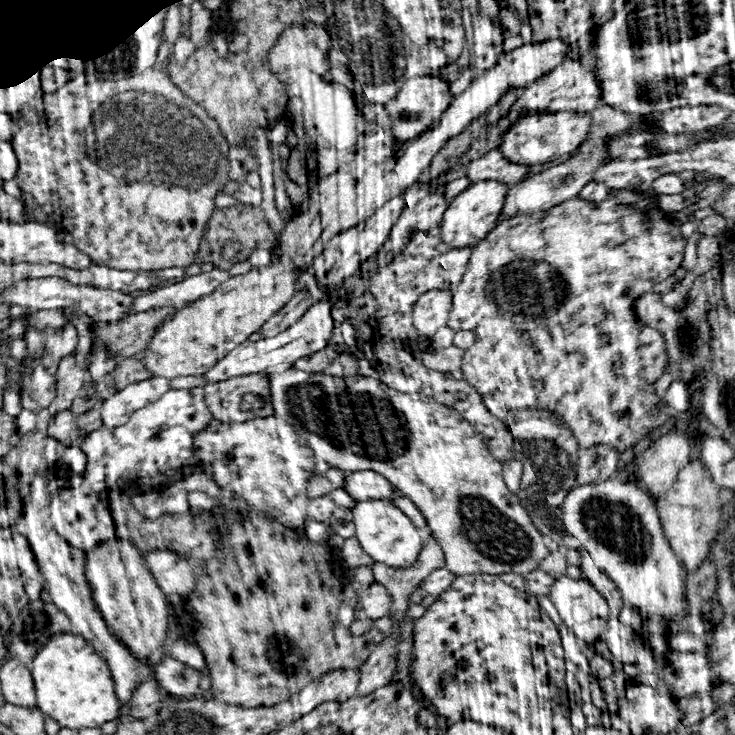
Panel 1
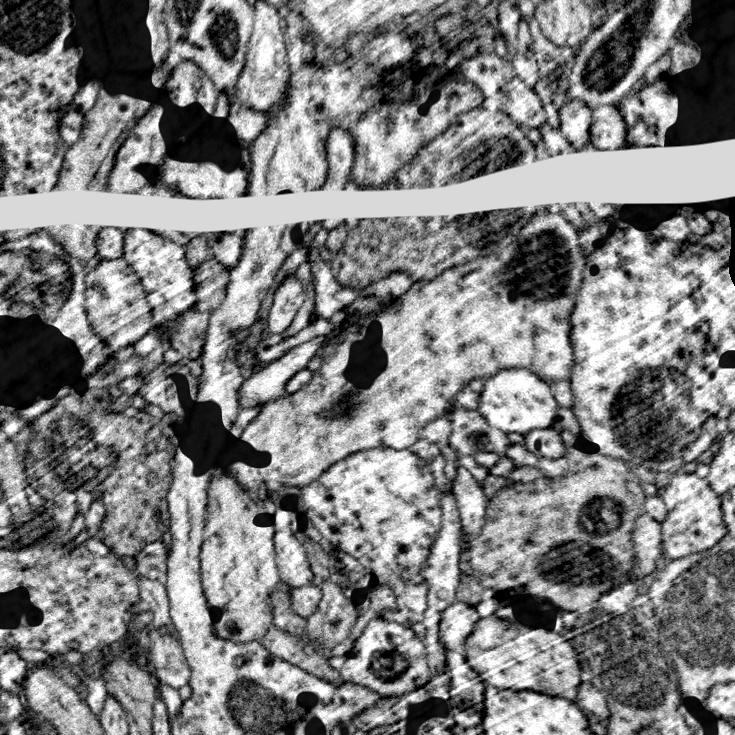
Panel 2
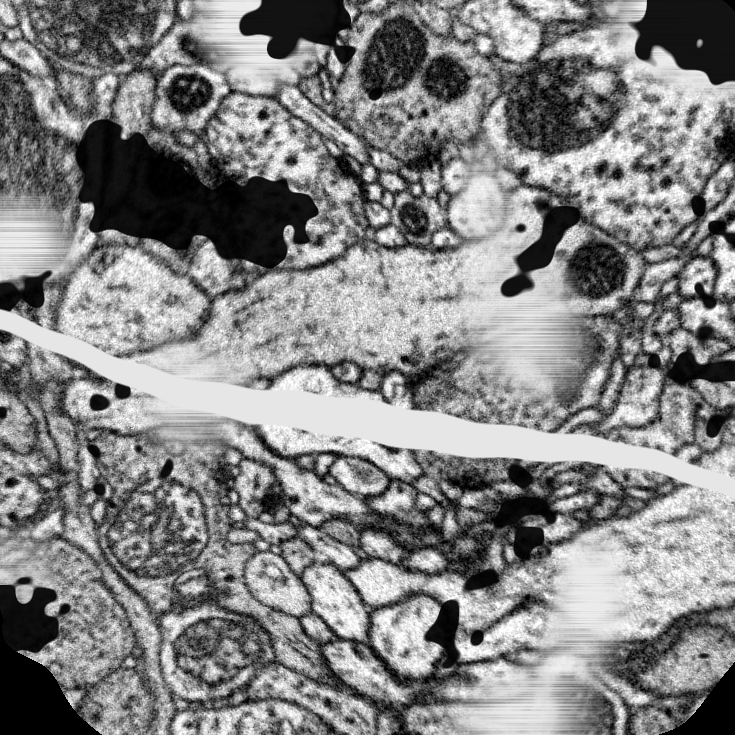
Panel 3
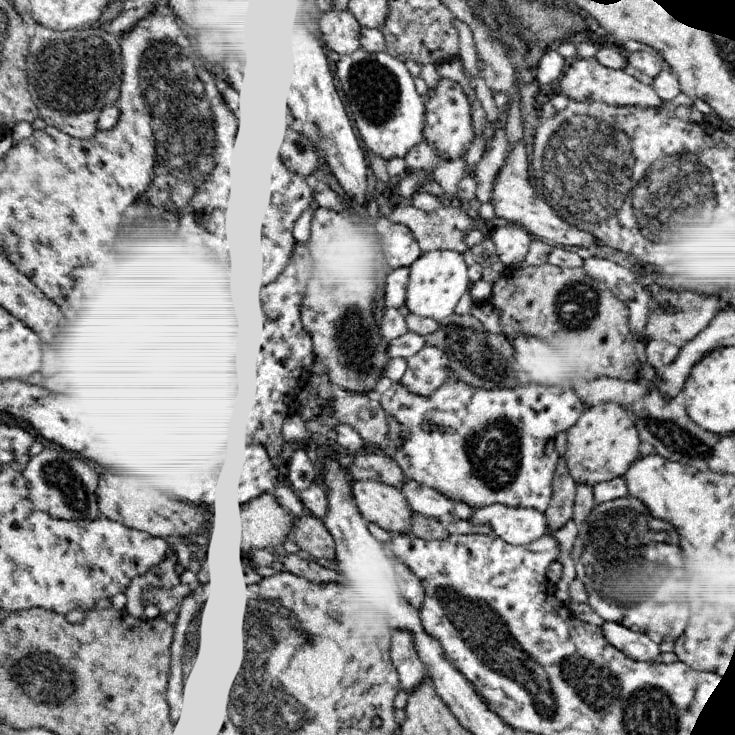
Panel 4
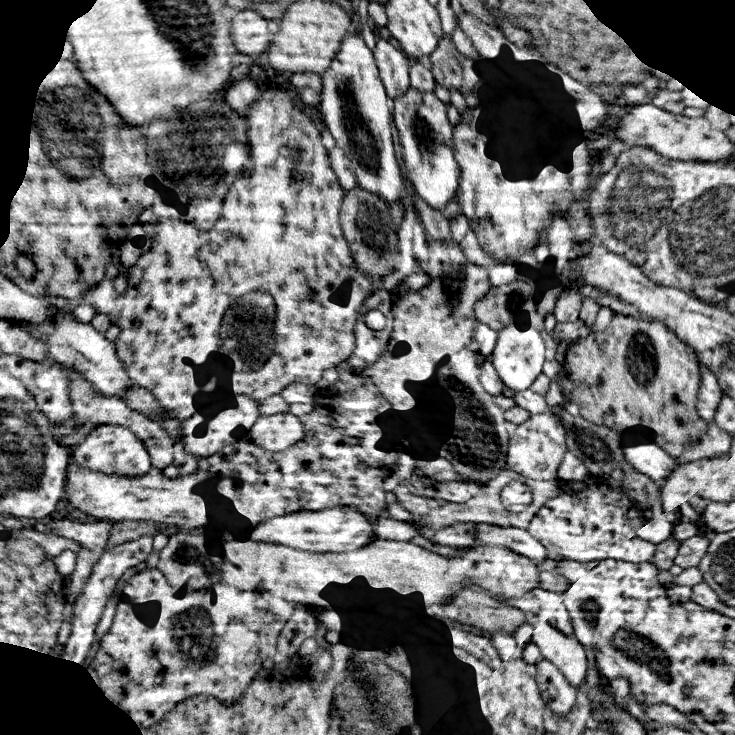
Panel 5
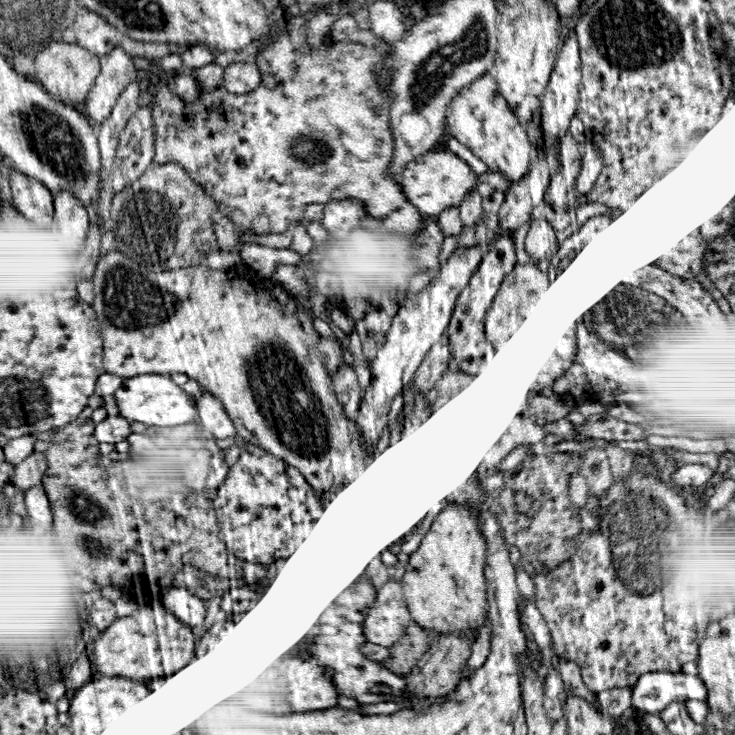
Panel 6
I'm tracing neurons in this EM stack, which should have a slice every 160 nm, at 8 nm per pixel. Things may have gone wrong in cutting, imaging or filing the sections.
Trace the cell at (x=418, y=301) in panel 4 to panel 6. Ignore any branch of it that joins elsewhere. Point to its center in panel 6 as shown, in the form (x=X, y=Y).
(x=150, y=399)

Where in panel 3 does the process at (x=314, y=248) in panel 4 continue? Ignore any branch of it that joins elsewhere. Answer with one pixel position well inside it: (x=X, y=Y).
(x=381, y=307)

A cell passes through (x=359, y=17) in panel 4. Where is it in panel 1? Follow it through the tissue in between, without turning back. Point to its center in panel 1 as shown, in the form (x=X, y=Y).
(x=643, y=710)

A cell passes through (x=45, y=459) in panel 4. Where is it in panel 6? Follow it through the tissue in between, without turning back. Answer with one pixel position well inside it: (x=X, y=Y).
(x=540, y=240)

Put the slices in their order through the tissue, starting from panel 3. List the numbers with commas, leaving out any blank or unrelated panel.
3, 2, 6, 1, 5, 4

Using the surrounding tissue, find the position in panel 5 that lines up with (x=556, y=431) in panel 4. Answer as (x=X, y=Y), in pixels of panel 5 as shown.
(x=645, y=497)

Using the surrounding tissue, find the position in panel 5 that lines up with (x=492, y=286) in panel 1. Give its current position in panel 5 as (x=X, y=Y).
(x=254, y=365)

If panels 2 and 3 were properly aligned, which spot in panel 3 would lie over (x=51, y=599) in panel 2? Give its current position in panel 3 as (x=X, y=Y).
(x=17, y=474)

